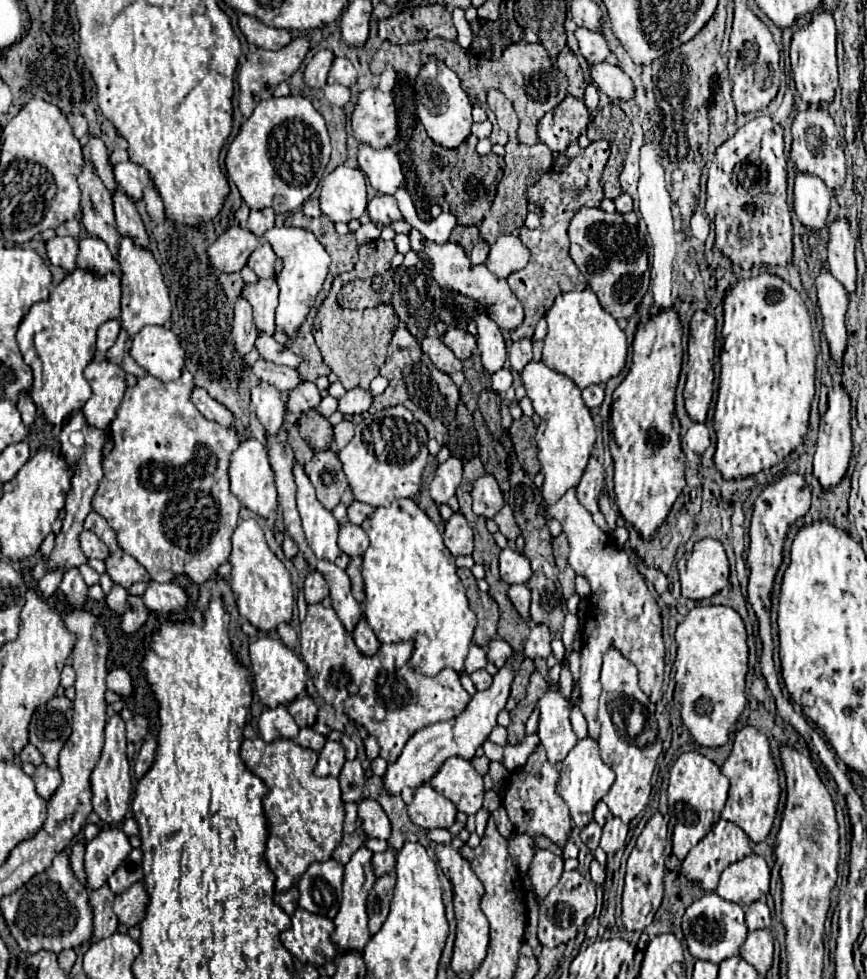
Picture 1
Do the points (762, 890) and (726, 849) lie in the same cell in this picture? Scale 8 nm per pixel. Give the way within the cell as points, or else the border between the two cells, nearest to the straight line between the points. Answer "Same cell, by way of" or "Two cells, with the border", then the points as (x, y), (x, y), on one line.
Two cells, with the border (716, 891), (722, 872), (730, 864), (743, 860), (746, 856), (753, 853)

